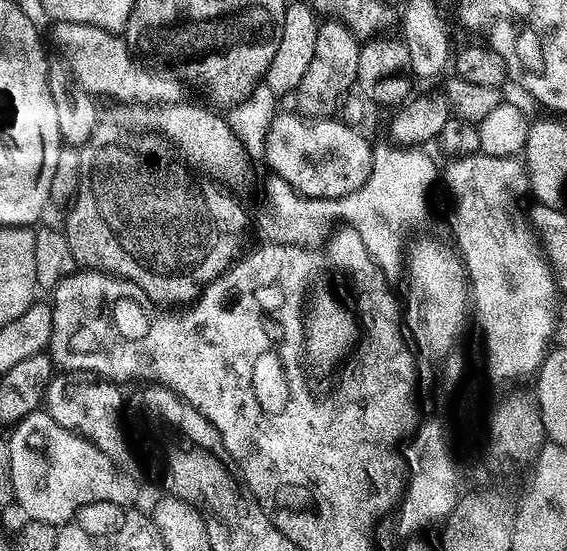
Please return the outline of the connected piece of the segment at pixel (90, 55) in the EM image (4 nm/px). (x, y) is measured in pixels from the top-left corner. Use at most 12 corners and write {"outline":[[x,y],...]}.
{"outline":[[60,22],[78,84],[126,104],[183,99],[177,75],[145,68],[121,35]]}

